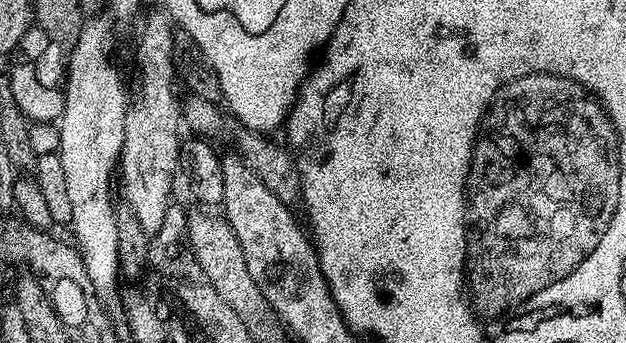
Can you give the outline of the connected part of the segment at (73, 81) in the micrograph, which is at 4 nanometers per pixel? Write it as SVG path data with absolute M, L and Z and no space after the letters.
M96 16L92 21L90 19L83 25L81 33L78 34L78 40L73 46L72 51L67 55L66 79L62 84L62 91L64 94L64 109L58 121L60 129L60 150L59 157L62 162L62 170L66 174L66 191L70 198L70 210L72 211L72 219L70 227L72 232L76 235L74 239L75 247L78 249L82 262L86 266L86 274L90 274L90 286L94 286L94 294L98 294L98 298L104 303L105 308L109 313L116 314L121 311L122 300L118 293L121 291L120 280L122 281L122 273L120 270L120 259L118 258L118 228L116 226L116 208L112 204L112 180L114 184L114 173L118 168L118 161L120 158L120 151L122 150L122 138L126 134L126 110L130 103L129 93L124 93L124 80L120 77L118 69L112 65L112 51L116 48L116 32L112 29L112 24L104 16Z

